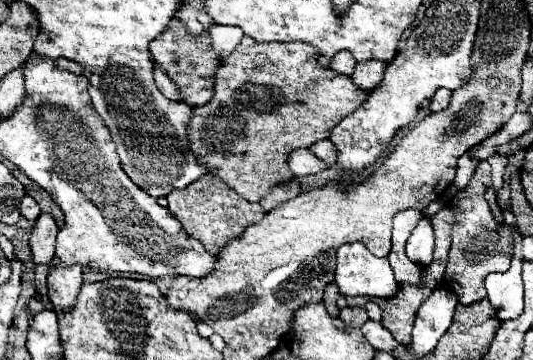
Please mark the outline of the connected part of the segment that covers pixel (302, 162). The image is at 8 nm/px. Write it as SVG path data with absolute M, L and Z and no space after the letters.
M293 150L293 154L289 156L289 166L293 170L295 176L309 176L309 174L319 174L321 170L327 168L327 164L323 160L319 160L311 150Z

